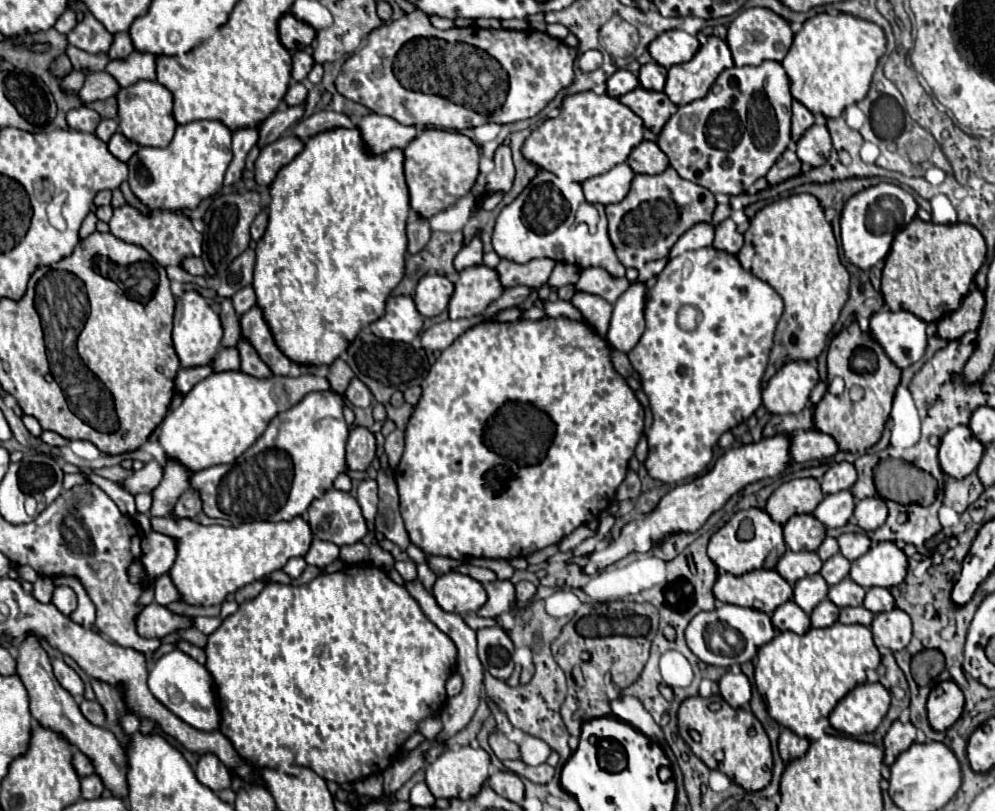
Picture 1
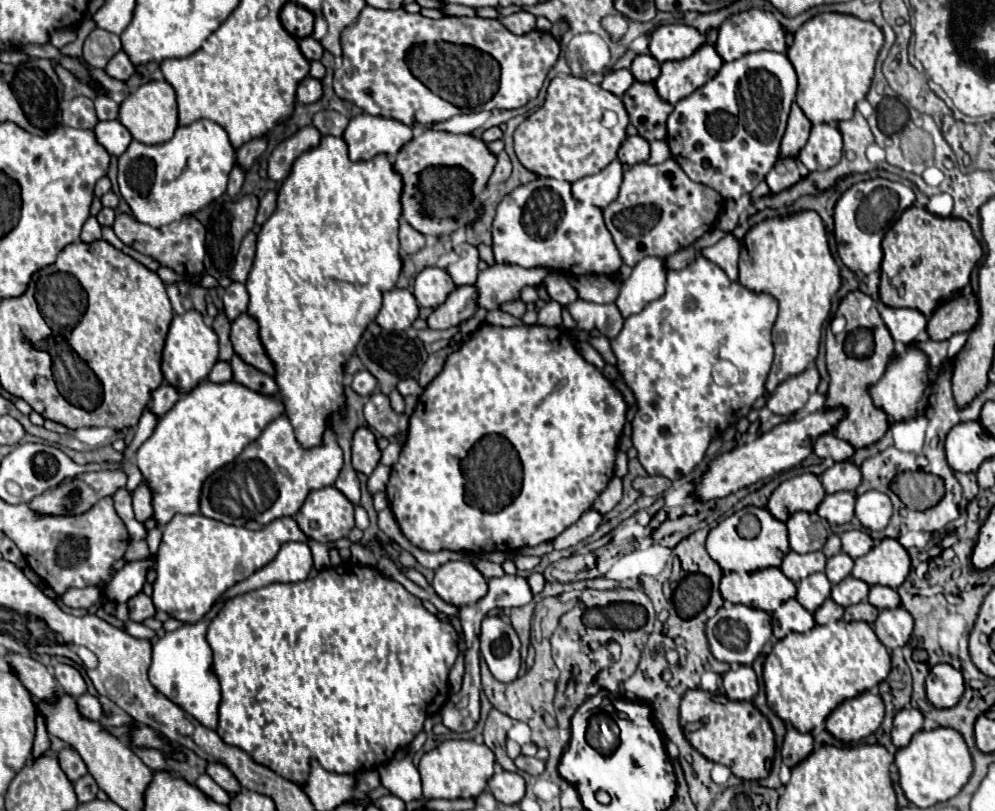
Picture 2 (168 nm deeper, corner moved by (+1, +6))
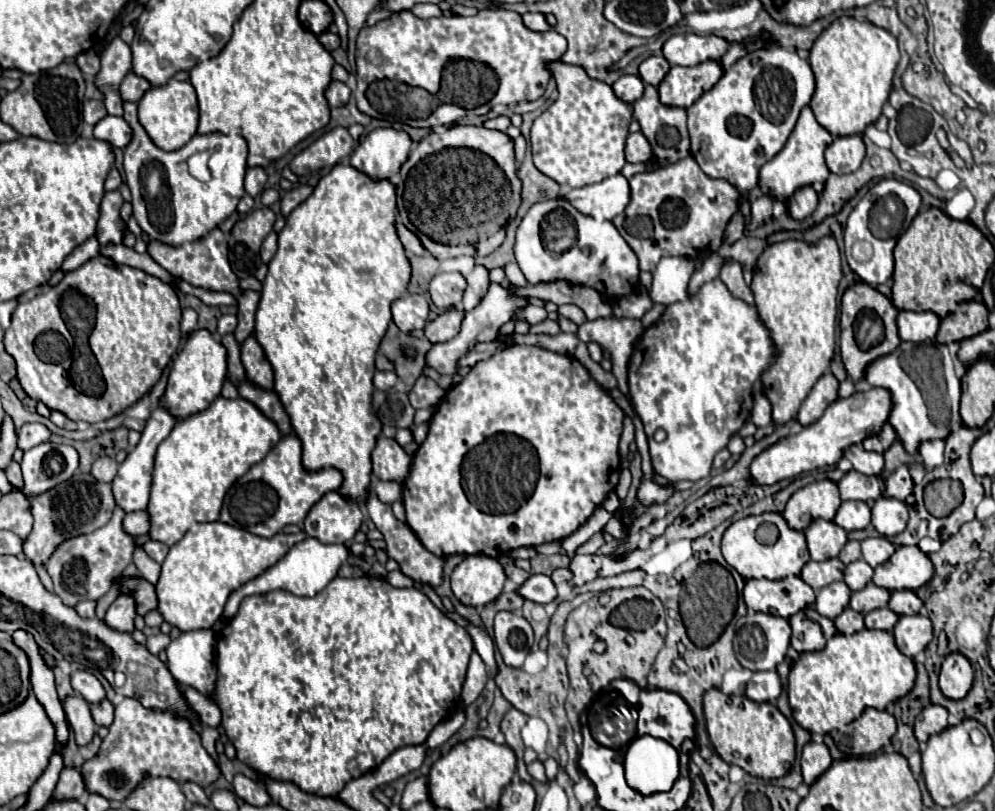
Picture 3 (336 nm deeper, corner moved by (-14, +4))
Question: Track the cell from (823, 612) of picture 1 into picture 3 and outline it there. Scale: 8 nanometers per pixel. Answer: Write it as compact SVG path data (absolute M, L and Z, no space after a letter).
M847 607L837 619L835 619L835 627L839 633L845 633L845 635L851 635L851 633L857 633L861 631L865 625L863 625L863 615L853 611L851 607Z

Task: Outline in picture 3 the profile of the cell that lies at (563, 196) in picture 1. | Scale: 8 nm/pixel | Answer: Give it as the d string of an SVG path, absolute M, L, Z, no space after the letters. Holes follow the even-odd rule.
M561 197L543 199L527 211L523 223L517 229L515 259L531 285L561 279L573 285L591 287L609 301L617 299L619 295L629 295L639 281L639 265L635 253L631 247L627 247L627 243L623 243L623 237L615 225L611 221L597 225L591 217L581 215ZM565 237L567 241L571 239L571 245L567 245L565 251L559 251L557 243L565 245Z

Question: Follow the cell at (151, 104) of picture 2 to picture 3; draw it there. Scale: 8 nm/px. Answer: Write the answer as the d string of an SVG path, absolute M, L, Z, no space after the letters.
M169 81L161 87L151 87L139 101L139 121L145 127L151 141L163 151L175 151L183 147L195 133L199 123L197 95L189 81Z

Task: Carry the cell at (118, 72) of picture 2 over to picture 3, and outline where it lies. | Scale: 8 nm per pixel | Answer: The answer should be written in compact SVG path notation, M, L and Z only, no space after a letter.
M127 73L127 77L121 83L121 97L123 97L123 101L137 103L149 87L151 85L143 77L137 77L135 73Z

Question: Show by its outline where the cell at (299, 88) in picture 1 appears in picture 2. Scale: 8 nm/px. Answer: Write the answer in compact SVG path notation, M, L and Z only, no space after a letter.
M306 77L304 81L300 81L298 89L296 89L296 99L300 103L314 103L322 97L322 85L318 79Z

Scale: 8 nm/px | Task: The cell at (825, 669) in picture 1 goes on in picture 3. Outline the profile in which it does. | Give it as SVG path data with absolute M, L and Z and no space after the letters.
M863 629L853 635L835 635L823 651L803 653L789 673L789 705L797 723L809 733L825 735L831 729L859 719L867 709L887 709L915 685L915 663L897 651L889 631Z

